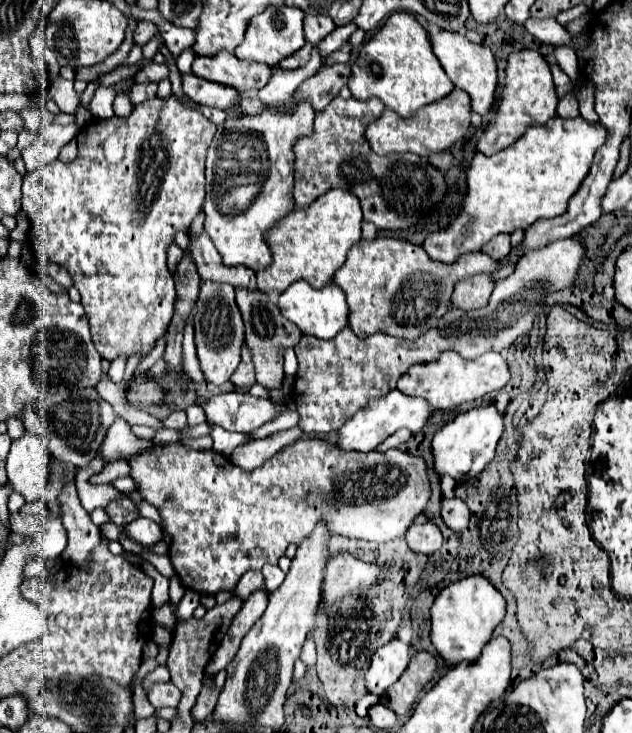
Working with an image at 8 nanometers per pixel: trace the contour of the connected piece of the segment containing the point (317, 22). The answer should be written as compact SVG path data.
M307 15L305 17L305 39L313 45L319 43L325 35L329 35L335 29L335 23L327 19L327 15Z

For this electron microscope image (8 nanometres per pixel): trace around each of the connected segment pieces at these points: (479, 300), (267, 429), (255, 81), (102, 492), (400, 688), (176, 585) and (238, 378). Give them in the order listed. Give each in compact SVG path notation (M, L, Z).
M481 273L481 275L459 281L455 285L451 301L455 307L459 307L463 311L479 309L479 307L487 305L493 289L495 289L495 279L487 273Z
M287 411L287 413L279 415L275 421L271 421L271 423L267 423L267 425L259 427L257 431L253 431L253 437L259 437L259 439L263 439L263 437L267 437L267 435L269 435L269 433L273 433L273 431L291 429L291 427L295 427L295 425L297 425L297 421L299 421L299 415L297 415L297 411Z
M219 51L219 55L213 55L211 59L207 59L207 55L197 55L191 71L201 79L219 81L239 91L257 91L271 77L271 67L267 63L247 63L235 59L229 51Z
M101 447L97 449L96 458L87 467L77 471L77 479L75 479L79 501L81 501L81 505L87 513L91 513L97 507L103 507L103 503L107 503L115 497L125 495L125 493L117 491L113 485L93 485L93 483L89 483L89 478L100 473L104 467L100 449Z
M427 651L415 653L405 673L381 695L379 703L393 709L399 717L407 715L415 705L415 701L419 699L423 687L433 679L435 669L437 669L437 661L431 653Z
M173 575L173 577L171 577L171 587L169 587L169 597L171 597L171 601L173 601L175 607L177 607L177 603L179 603L179 599L183 597L183 593L185 593L185 587L183 587L181 581L177 579L177 575Z
M243 345L241 351L241 361L230 381L237 389L248 390L255 383L255 369L253 369L253 359L251 351L247 345Z

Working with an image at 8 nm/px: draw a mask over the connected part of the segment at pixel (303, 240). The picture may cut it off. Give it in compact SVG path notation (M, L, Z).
M331 189L309 207L291 211L277 227L267 233L267 243L273 251L273 263L257 271L259 291L277 297L299 279L317 289L331 283L335 271L343 265L349 247L361 241L361 225L363 213L359 199L343 189Z

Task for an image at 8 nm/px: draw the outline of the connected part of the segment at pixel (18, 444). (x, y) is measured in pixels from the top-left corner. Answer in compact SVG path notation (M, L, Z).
M25 433L13 441L7 457L7 477L13 489L19 491L27 503L39 501L49 477L49 451L39 435Z

